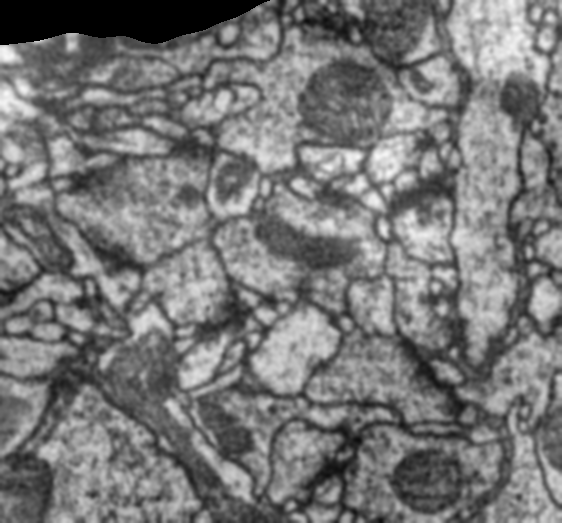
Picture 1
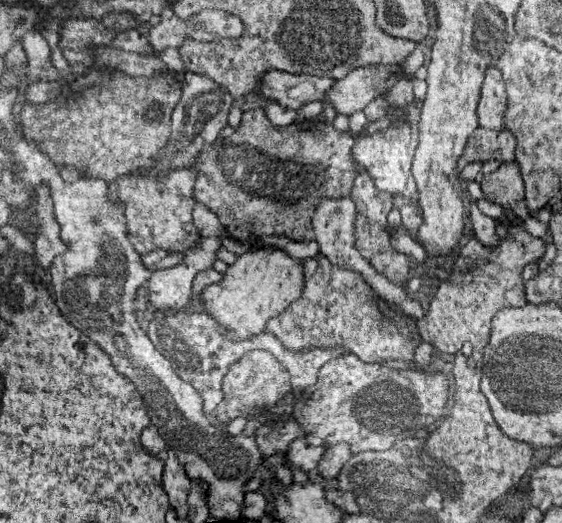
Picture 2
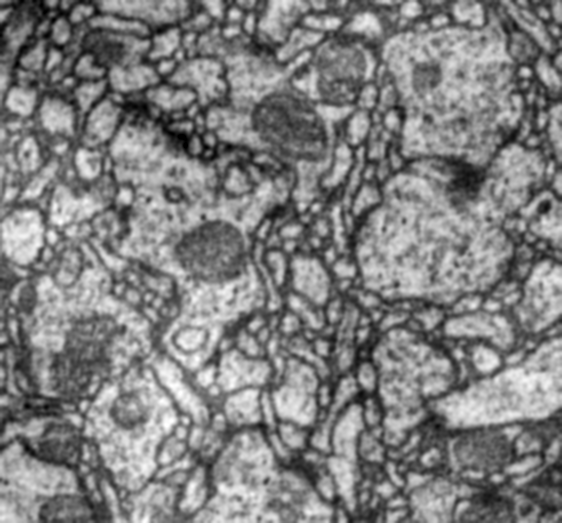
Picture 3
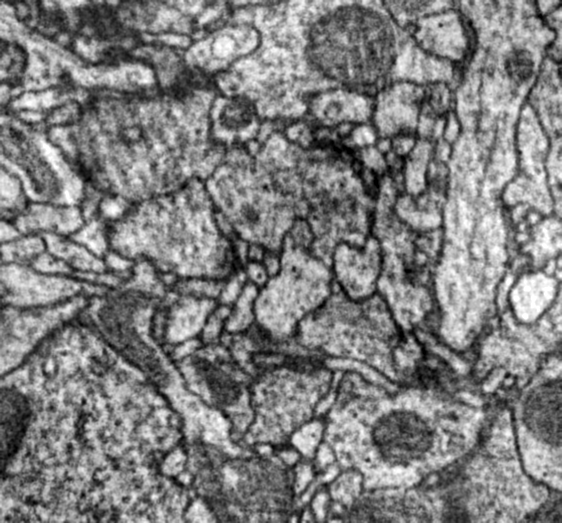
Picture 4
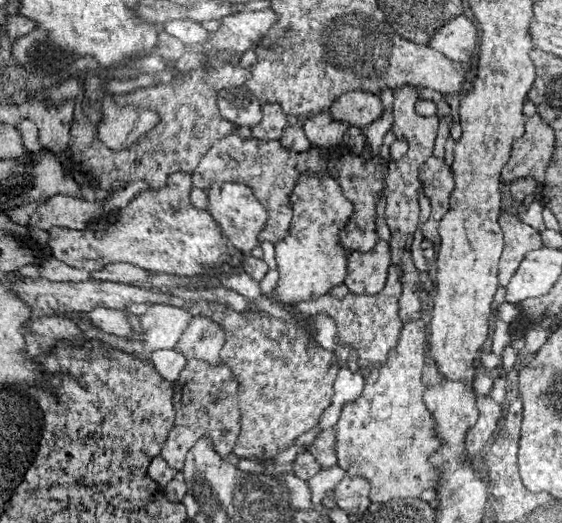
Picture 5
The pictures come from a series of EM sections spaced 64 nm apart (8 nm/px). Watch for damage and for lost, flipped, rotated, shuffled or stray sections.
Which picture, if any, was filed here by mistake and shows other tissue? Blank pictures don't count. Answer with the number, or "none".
3

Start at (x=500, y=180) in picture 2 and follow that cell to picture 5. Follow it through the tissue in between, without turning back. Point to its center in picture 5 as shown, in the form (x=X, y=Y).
(x=521, y=238)

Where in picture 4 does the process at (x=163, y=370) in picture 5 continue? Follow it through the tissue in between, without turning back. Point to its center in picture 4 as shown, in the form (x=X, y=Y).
(x=187, y=348)

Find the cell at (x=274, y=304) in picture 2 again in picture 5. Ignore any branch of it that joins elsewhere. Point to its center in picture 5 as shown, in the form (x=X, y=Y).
(x=311, y=264)

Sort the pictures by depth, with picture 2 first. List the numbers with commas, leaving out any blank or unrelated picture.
2, 1, 4, 5

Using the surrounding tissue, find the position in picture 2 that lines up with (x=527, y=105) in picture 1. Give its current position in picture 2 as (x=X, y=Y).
(x=495, y=44)

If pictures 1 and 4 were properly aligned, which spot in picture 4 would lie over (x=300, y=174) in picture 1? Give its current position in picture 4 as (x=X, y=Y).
(x=300, y=119)

